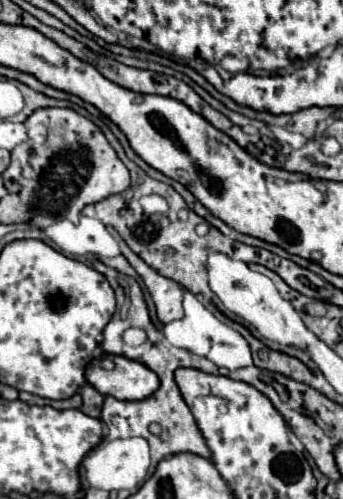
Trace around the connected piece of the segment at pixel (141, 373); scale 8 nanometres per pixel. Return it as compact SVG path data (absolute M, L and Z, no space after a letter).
M112 356L112 362L112 370L100 368L98 362L90 362L86 366L86 380L100 394L114 396L118 400L142 400L160 386L158 376L144 364L124 356Z

